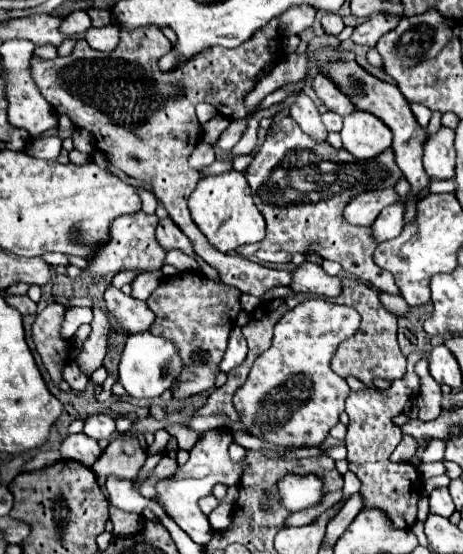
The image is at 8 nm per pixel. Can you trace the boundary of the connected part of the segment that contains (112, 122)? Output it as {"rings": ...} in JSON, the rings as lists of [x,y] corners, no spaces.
{"rings":[[[277,18],[269,26],[257,30],[253,38],[245,40],[237,48],[211,46],[185,62],[175,72],[161,72],[157,60],[171,50],[169,40],[157,30],[157,26],[141,26],[141,30],[121,30],[121,40],[115,50],[93,50],[87,40],[79,40],[69,56],[57,56],[55,60],[31,58],[31,78],[47,102],[51,102],[57,114],[65,112],[79,128],[89,130],[97,146],[107,152],[113,170],[145,182],[153,188],[155,196],[167,208],[169,216],[185,236],[191,240],[195,252],[211,264],[225,284],[239,288],[251,296],[263,296],[273,286],[289,286],[291,274],[287,270],[265,268],[239,254],[221,254],[205,234],[193,222],[187,198],[193,192],[201,174],[189,168],[187,158],[199,142],[199,120],[195,106],[219,98],[219,106],[235,104],[235,118],[247,114],[243,98],[255,86],[255,76],[271,64],[267,44],[279,36]]]}

